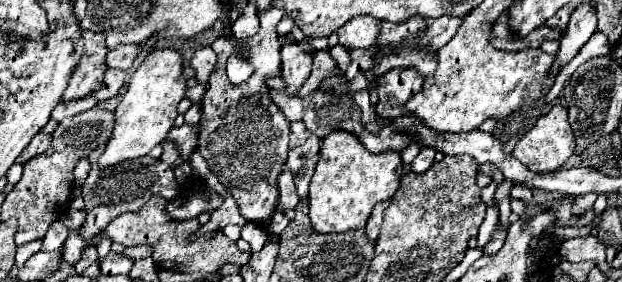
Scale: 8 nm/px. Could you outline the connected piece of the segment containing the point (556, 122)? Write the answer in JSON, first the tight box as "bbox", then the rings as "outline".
{"bbox":[511,106,575,174],"outline":[[[553,106],[547,114],[539,116],[533,124],[533,128],[529,128],[521,140],[517,142],[515,150],[511,152],[519,162],[523,162],[531,172],[543,174],[543,172],[553,172],[557,168],[563,166],[563,162],[573,154],[575,148],[575,140],[573,140],[573,130],[571,124],[567,120],[567,110],[563,106]]]}

